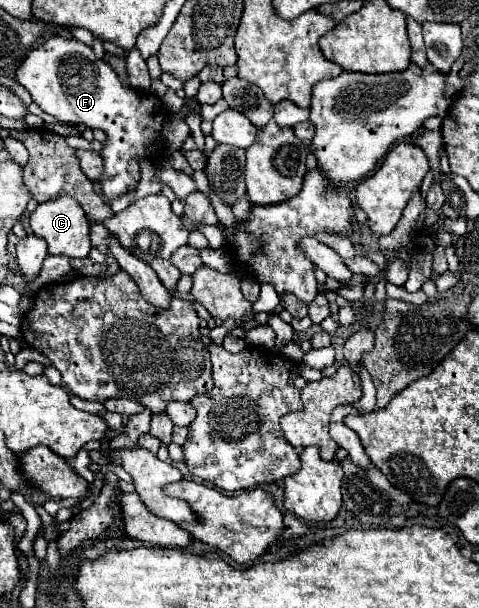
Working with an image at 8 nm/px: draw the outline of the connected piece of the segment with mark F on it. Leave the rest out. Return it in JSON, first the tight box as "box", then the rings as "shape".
{"box":[16,35,168,201],"shape":[[[52,35],[44,43],[34,47],[18,67],[16,81],[22,87],[26,87],[26,91],[32,95],[32,101],[44,113],[56,117],[62,123],[80,123],[86,125],[88,129],[102,129],[106,133],[106,143],[104,149],[100,151],[100,157],[104,161],[104,171],[98,181],[108,201],[136,191],[140,181],[140,161],[148,157],[152,143],[160,137],[160,131],[168,119],[166,105],[150,93],[142,94],[130,87],[122,87],[112,67],[104,59],[98,59],[90,45],[62,35]]]}

